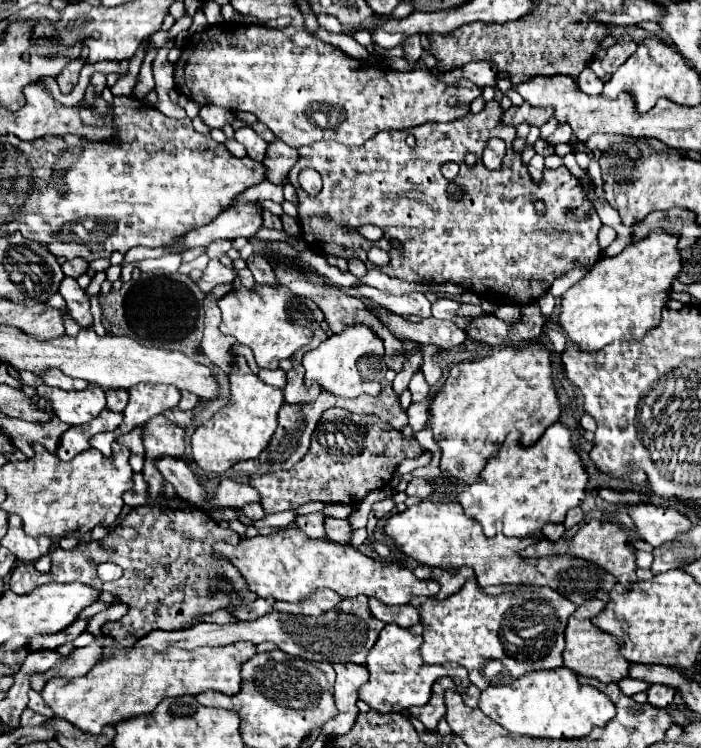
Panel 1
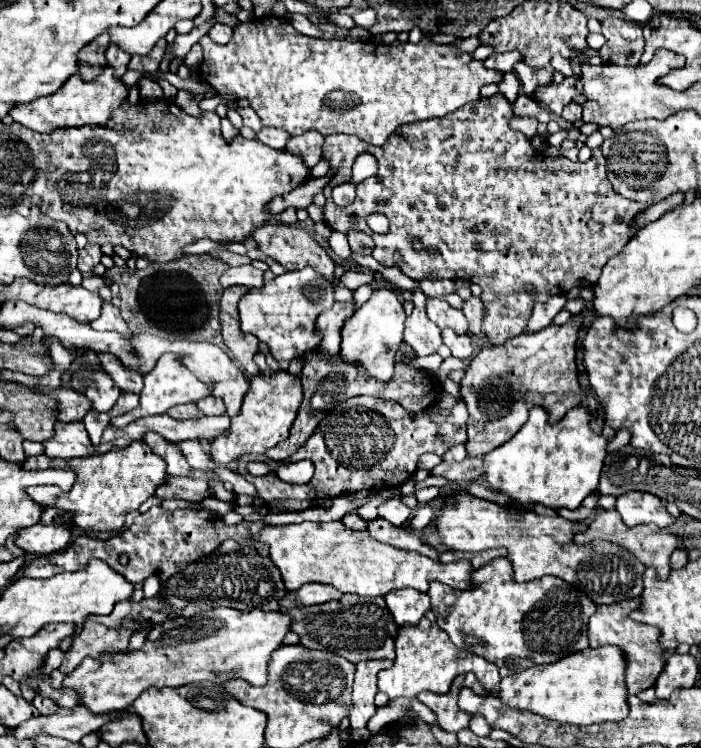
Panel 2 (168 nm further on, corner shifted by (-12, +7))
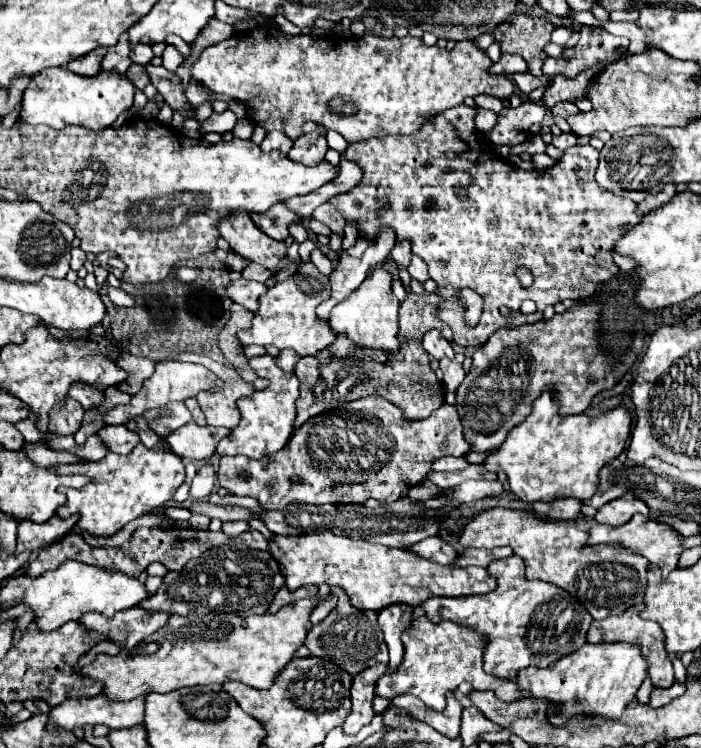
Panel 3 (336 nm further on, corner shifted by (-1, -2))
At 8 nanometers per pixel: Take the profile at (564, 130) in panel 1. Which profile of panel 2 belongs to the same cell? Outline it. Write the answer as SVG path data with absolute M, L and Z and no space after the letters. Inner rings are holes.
M576 102L566 104L566 106L564 106L564 112L562 112L562 118L564 118L566 122L570 122L570 124L582 120L582 106L576 104Z

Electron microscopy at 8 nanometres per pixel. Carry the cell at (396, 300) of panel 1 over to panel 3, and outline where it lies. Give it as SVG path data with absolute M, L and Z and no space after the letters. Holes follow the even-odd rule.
M429 329L425 335L423 335L423 349L435 357L437 361L443 359L443 357L453 357L453 347L451 343L441 335L441 331L437 329Z

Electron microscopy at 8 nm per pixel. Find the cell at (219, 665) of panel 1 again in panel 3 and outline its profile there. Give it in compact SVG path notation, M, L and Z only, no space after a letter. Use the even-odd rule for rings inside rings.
M299 599L281 607L275 615L217 615L209 613L199 619L169 617L161 631L145 637L135 649L123 649L117 655L97 655L93 663L79 673L103 685L109 701L131 701L147 693L169 693L181 687L207 683L241 681L255 689L269 689L275 675L293 659L311 627L309 613L317 599Z

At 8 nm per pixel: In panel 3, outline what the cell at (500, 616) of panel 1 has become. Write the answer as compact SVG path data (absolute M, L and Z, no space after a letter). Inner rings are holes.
M511 555L487 567L497 579L495 591L469 597L431 597L421 607L429 621L453 621L469 627L485 639L485 671L493 677L513 681L519 669L549 667L557 659L581 649L591 625L591 615L567 591L545 581L527 581L523 559Z

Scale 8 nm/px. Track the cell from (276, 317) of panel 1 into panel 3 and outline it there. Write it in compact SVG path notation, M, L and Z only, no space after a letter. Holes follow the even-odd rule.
M305 263L289 279L277 283L259 297L259 311L255 313L251 327L247 331L239 331L237 339L241 345L275 345L279 351L293 349L301 357L315 355L335 341L333 333L329 331L331 327L319 321L315 315L315 307L329 299L329 293L329 277L319 273L313 263Z

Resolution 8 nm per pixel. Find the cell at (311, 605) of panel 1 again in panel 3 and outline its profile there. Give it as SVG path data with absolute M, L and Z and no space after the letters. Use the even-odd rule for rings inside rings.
M281 587L281 589L279 589L279 593L275 595L275 599L273 599L273 603L271 603L269 611L271 611L271 613L275 613L281 605L285 605L285 603L293 603L293 601L301 599L301 597L305 595L305 591L307 591L307 589L299 589L299 591L295 591L295 593L291 593L287 587Z

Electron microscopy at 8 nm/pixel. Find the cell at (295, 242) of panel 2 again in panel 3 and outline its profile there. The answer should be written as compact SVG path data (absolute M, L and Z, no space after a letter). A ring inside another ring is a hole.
M237 211L233 217L223 221L219 225L219 233L237 255L267 269L275 269L281 265L281 261L287 259L285 241L269 239L255 227L249 213L245 211Z

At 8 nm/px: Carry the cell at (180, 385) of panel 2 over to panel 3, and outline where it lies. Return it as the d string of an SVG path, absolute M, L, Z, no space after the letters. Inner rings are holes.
M161 361L155 365L155 373L143 381L141 391L135 393L127 405L119 405L105 415L105 423L107 425L127 423L131 419L143 415L149 409L167 407L169 403L175 403L175 401L185 401L189 397L195 397L199 391L211 391L213 385L217 385L217 377L209 369L205 369L203 365L183 363L183 361Z

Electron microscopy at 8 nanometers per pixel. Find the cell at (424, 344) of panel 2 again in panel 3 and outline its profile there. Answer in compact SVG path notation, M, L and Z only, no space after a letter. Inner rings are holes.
M409 241L397 243L397 245L391 249L391 257L393 257L393 261L397 263L397 267L407 269L409 263L411 263L411 245L409 245Z

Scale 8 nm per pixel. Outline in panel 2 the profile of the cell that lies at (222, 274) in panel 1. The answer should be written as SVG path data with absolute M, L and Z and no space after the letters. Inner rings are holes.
M252 264L246 266L238 266L238 268L228 268L222 278L220 278L222 286L236 286L242 284L246 288L262 288L264 286L264 272L256 270Z

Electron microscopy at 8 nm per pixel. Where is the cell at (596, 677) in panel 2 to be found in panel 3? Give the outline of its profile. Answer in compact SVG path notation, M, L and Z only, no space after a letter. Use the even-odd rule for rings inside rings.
M605 643L577 649L575 653L559 659L545 669L519 671L515 683L519 689L529 691L535 699L547 699L549 725L565 727L569 719L577 715L601 715L605 719L617 719L623 715L627 703L635 697L647 675L647 663L641 651L629 643Z

